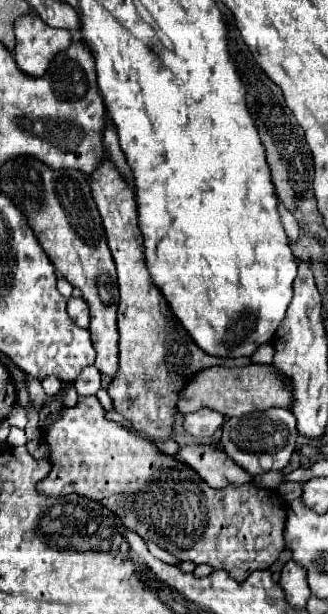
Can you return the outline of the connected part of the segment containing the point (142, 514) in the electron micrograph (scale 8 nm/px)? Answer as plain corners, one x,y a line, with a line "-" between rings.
95,396
79,398
75,408
63,408
59,420
47,428
43,434
51,446
53,470
39,484
39,492
59,496
59,494
79,494
99,500
133,532
143,540
155,542
159,548
171,552
179,560
189,560
195,564
211,564
215,570
225,570
237,582
243,582
255,570
267,570
285,550
283,526
285,526
285,506
277,490
259,488
249,484
229,484
225,488
209,488
197,472
185,468
173,456
161,454
157,446
143,436
121,428
105,418
105,410

